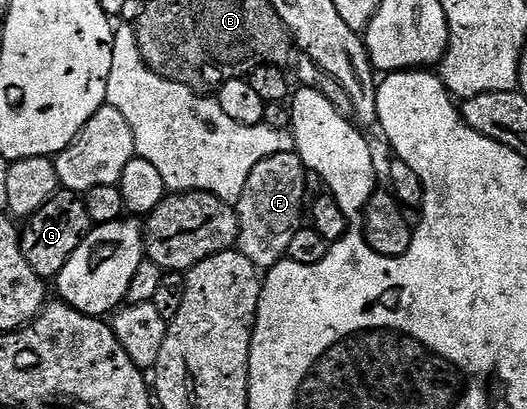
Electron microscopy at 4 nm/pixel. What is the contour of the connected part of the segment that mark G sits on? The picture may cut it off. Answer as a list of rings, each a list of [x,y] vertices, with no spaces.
[[[58,191],[35,215],[23,222],[20,235],[22,255],[26,255],[26,263],[34,267],[38,276],[54,279],[62,271],[62,267],[66,267],[69,255],[83,243],[89,228],[84,197],[79,193]]]

